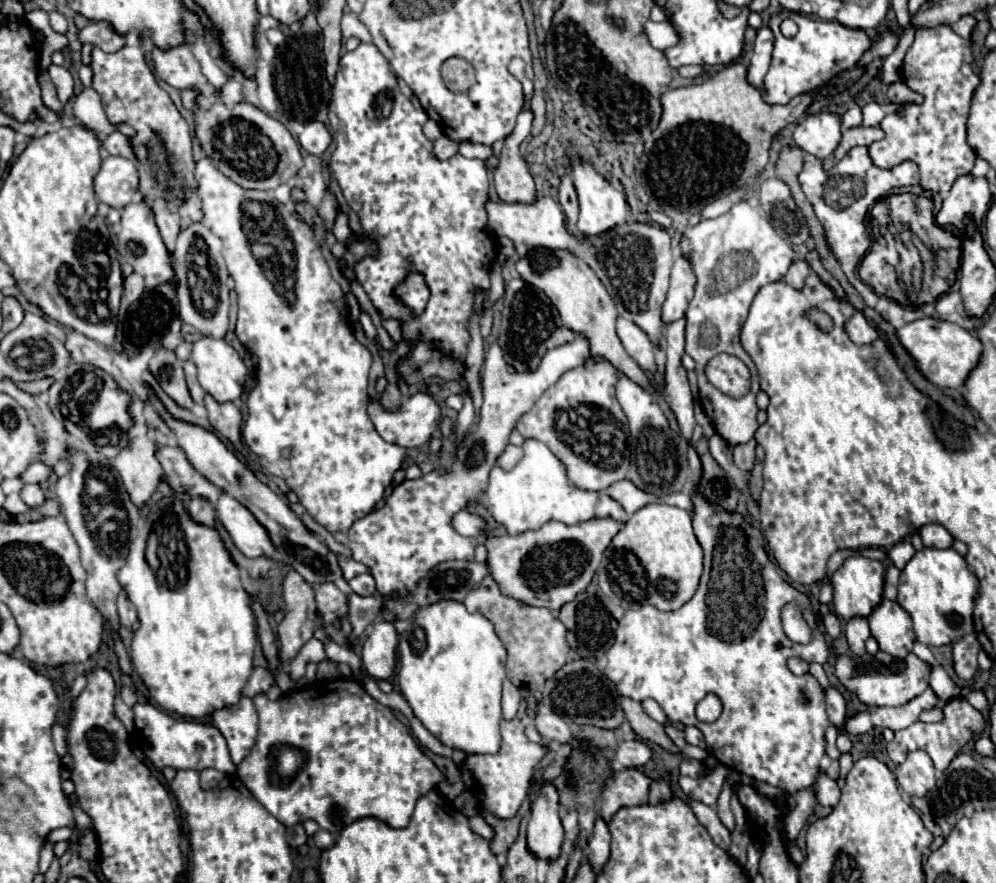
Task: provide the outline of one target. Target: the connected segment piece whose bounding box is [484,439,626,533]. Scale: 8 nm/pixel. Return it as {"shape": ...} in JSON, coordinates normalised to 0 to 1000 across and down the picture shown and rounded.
{"shape":[[[526,499],[526,518],[514,533],[504,533],[496,529],[492,533],[492,545],[486,558],[486,574],[494,586],[508,597],[510,604],[524,604],[528,599],[542,599],[546,592],[558,588],[568,595],[578,595],[582,590],[614,586],[620,592],[629,592],[629,579],[624,572],[610,563],[606,556],[602,561],[594,556],[580,554],[568,538],[568,527],[542,499]]]}

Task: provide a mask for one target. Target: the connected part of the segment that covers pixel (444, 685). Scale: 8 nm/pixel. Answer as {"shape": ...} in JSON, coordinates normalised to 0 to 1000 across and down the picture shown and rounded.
{"shape":[[[440,681],[440,685],[432,685],[422,690],[416,696],[416,708],[426,712],[428,717],[428,733],[424,737],[416,737],[410,717],[402,721],[402,760],[400,760],[400,778],[410,798],[414,801],[416,812],[424,817],[424,821],[448,846],[460,848],[466,853],[500,853],[502,851],[502,783],[506,771],[506,751],[508,751],[508,735],[496,710],[488,699],[482,694],[470,694],[464,683],[458,681]]]}

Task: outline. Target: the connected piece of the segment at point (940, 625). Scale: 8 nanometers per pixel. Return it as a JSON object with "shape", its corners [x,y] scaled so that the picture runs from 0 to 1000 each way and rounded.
{"shape":[[[956,619],[920,624],[904,649],[902,683],[914,694],[920,724],[932,733],[954,730],[978,717],[976,690],[982,674],[982,653],[972,644],[970,633]]]}

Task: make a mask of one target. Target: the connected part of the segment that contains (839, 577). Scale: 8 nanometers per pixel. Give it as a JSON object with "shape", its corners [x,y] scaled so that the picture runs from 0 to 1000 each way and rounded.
{"shape":[[[865,629],[851,631],[845,642],[835,651],[837,663],[837,694],[843,701],[851,703],[855,699],[871,699],[886,681],[886,663],[888,663],[888,640],[878,633],[869,633]]]}

